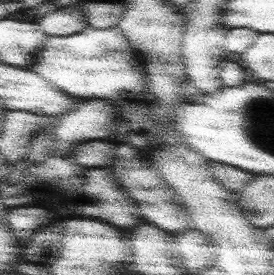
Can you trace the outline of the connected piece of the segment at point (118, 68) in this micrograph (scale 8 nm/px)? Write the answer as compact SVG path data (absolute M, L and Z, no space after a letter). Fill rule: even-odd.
M87 26L84 32L68 36L47 35L43 47L36 55L33 65L34 72L45 77L62 92L80 98L96 96L106 98L124 92L144 92L146 75L139 54L126 46L126 37L117 26L99 29Z

